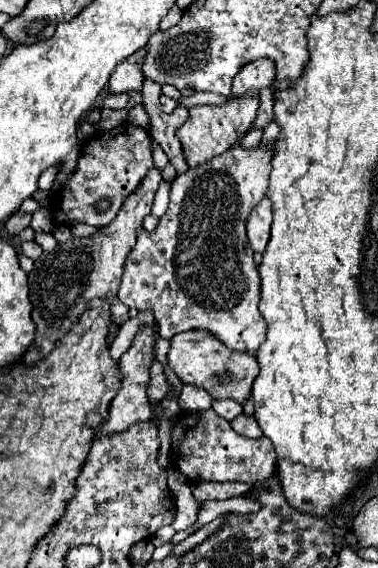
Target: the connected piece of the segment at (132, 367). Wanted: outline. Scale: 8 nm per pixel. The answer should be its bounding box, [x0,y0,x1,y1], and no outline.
[96,327,156,437]

